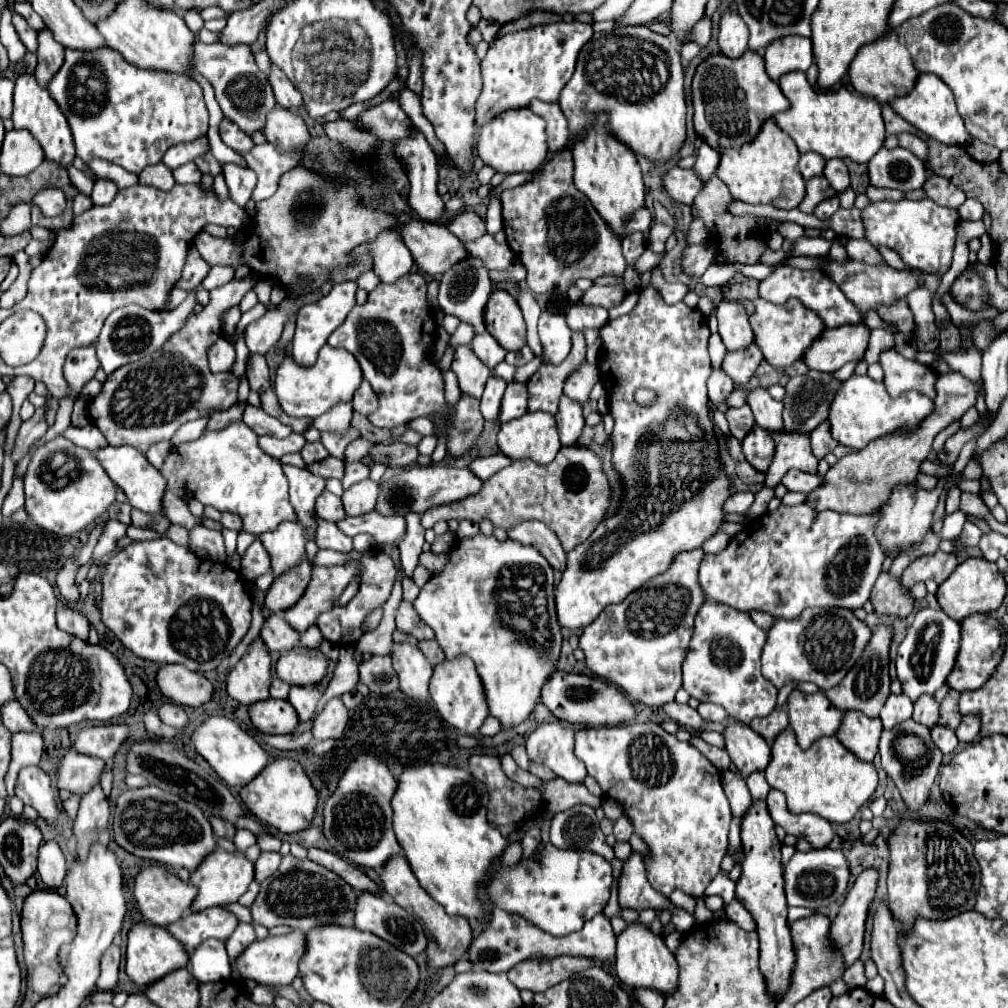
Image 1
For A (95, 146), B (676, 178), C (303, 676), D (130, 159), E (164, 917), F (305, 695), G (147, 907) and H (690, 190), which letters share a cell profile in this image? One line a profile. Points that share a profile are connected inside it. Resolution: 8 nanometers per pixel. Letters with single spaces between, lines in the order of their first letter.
A D
B H
C
E G
F

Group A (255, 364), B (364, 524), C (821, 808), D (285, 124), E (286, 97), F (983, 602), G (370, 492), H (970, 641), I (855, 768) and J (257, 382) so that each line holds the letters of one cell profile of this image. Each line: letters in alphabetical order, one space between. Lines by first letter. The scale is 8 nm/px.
A J
B
C I
D
E
F
G
H

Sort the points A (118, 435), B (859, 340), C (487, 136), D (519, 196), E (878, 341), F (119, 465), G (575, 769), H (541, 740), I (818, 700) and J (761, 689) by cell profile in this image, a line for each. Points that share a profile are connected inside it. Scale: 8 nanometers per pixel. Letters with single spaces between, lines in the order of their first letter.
A
B
C
D
E
F
G H
I
J

